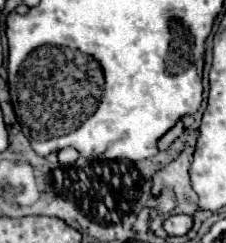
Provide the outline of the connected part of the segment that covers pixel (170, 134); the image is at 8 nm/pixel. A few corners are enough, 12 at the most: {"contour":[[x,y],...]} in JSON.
{"contour":[[181,121],[171,127],[161,139],[159,149],[165,151],[181,133]]}

